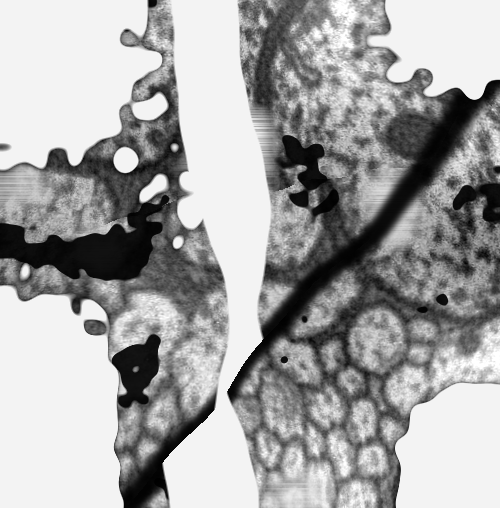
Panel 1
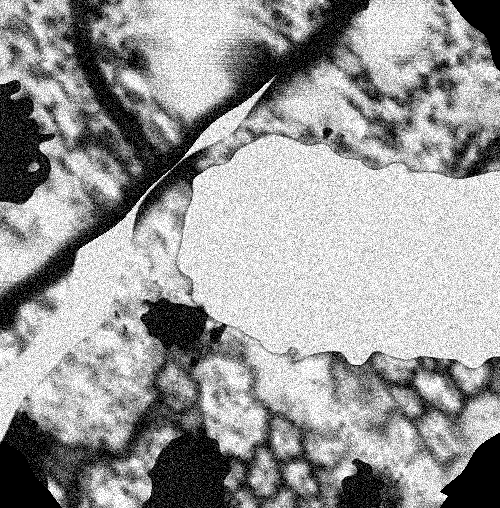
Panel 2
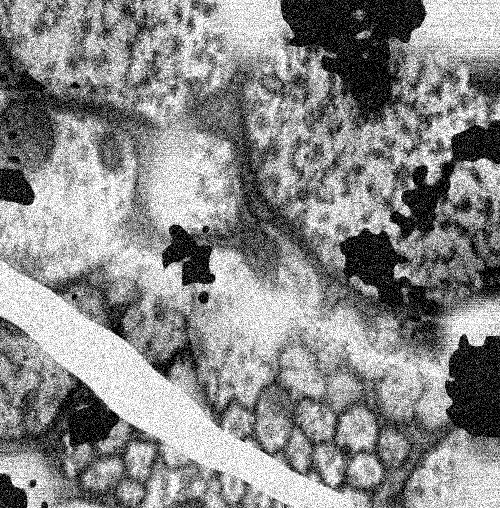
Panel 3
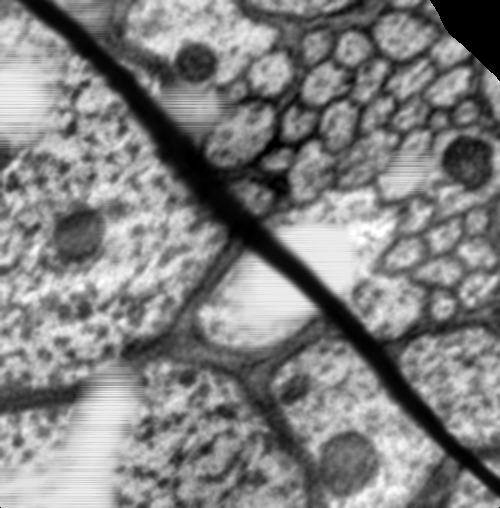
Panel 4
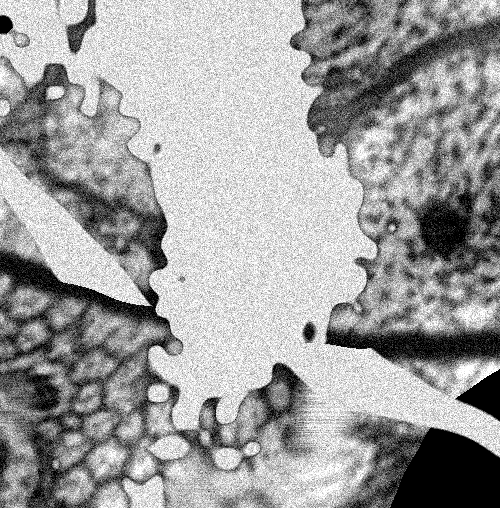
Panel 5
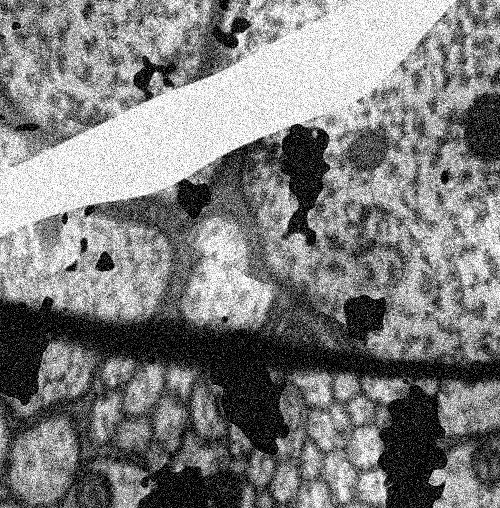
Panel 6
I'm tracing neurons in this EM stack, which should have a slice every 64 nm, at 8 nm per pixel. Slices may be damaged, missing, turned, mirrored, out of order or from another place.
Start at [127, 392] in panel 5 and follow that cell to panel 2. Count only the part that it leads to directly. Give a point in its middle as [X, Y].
[362, 408]

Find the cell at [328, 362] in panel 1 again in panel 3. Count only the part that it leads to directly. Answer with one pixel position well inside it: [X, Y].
[330, 356]

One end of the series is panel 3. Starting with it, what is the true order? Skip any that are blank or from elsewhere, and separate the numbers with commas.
3, 4, 5, 2, 1, 6

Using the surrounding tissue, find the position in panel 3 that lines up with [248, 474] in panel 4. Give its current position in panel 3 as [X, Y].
[83, 57]

